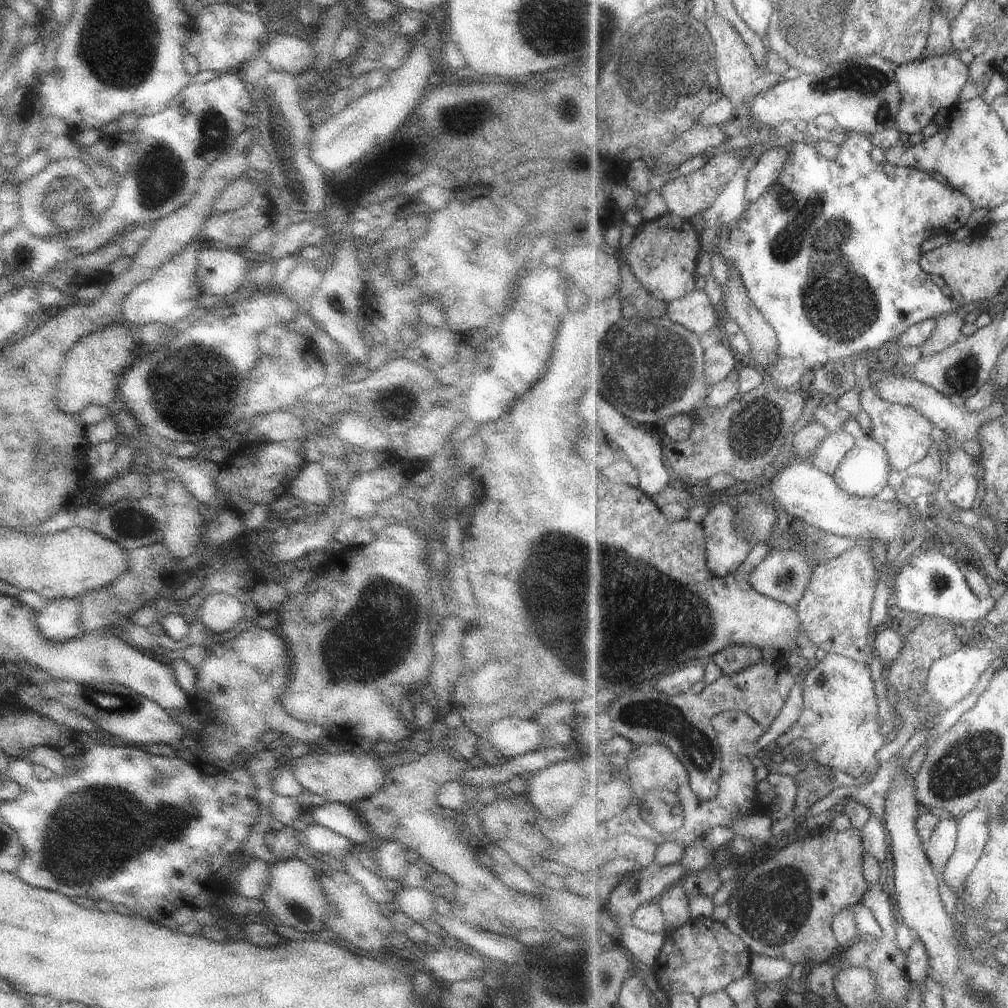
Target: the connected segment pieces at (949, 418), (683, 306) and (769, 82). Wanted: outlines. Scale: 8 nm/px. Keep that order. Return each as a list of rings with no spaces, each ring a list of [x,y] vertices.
[[[873,363],[869,368],[870,381],[872,387],[880,397],[893,403],[900,403],[908,406],[913,406],[916,410],[920,410],[924,416],[932,419],[937,427],[939,427],[943,434],[954,438],[956,443],[964,444],[966,442],[981,442],[982,428],[988,422],[994,422],[1004,416],[1007,403],[1002,401],[992,402],[989,407],[982,408],[976,412],[972,412],[965,404],[956,405],[950,400],[950,395],[936,390],[932,385],[920,382],[919,380],[912,380],[906,376],[896,376],[892,372],[888,372],[880,365]]]
[[[704,289],[695,290],[687,297],[669,303],[667,317],[696,334],[719,328],[716,308]]]
[[[716,11],[716,14],[708,20],[707,25],[712,30],[712,38],[716,43],[721,86],[725,95],[734,102],[738,113],[744,110],[747,111],[752,106],[752,102],[754,102],[756,96],[760,96],[763,92],[774,88],[785,80],[784,75],[770,73],[769,69],[760,68],[760,62],[756,60],[756,56],[750,50],[750,46],[742,38],[742,34],[734,26],[732,20],[728,20],[724,14]]]

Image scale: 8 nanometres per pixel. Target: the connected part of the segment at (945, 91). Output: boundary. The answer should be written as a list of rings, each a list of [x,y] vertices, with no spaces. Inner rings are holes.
[[[955,53],[932,56],[928,60],[916,60],[902,63],[897,68],[897,80],[903,91],[903,101],[898,113],[897,127],[907,134],[916,134],[930,126],[939,116],[960,101],[960,96],[971,78],[971,70]]]

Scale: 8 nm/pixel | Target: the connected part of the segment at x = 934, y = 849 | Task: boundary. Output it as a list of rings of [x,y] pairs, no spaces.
[[[956,817],[940,821],[932,838],[925,847],[936,872],[944,872],[955,855],[959,839],[959,819]]]

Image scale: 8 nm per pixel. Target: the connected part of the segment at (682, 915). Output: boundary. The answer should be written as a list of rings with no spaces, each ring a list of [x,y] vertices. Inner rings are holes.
[[[684,881],[667,890],[660,898],[660,906],[666,914],[668,926],[670,928],[680,928],[692,920],[692,910],[690,910],[691,896],[684,888]]]

